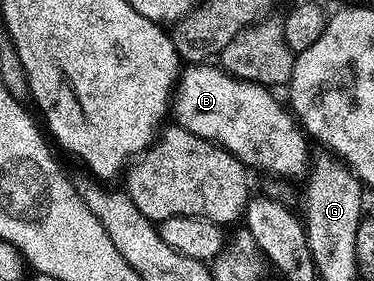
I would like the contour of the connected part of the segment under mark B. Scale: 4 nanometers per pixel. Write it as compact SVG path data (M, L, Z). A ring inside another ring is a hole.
M191 64L177 79L173 91L173 118L175 114L174 121L189 132L218 142L248 168L256 166L285 178L306 175L309 170L308 139L304 131L297 128L292 111L271 94L274 93L266 86L234 78L222 65Z

